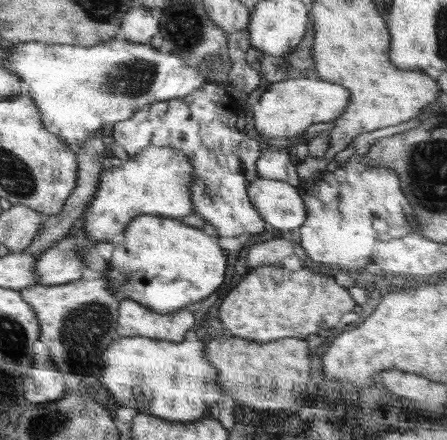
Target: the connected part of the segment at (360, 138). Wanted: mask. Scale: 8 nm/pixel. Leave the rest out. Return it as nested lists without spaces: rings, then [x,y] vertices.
[[[412,118],[398,125],[390,125],[390,127],[383,127],[380,129],[375,129],[374,131],[360,133],[360,135],[357,135],[352,140],[346,149],[339,151],[336,156],[334,156],[334,159],[338,162],[338,164],[342,164],[345,161],[348,161],[354,154],[365,155],[368,153],[374,141],[380,138],[390,137],[395,134],[402,133],[406,130],[415,128],[420,124],[421,121],[419,119]]]

